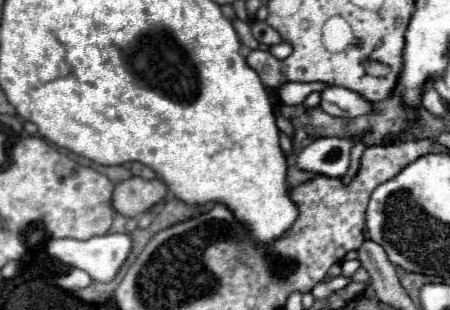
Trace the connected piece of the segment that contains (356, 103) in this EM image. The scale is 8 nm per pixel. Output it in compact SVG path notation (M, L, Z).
M326 87L320 91L320 97L320 109L334 117L358 117L372 109L364 97L344 87Z

